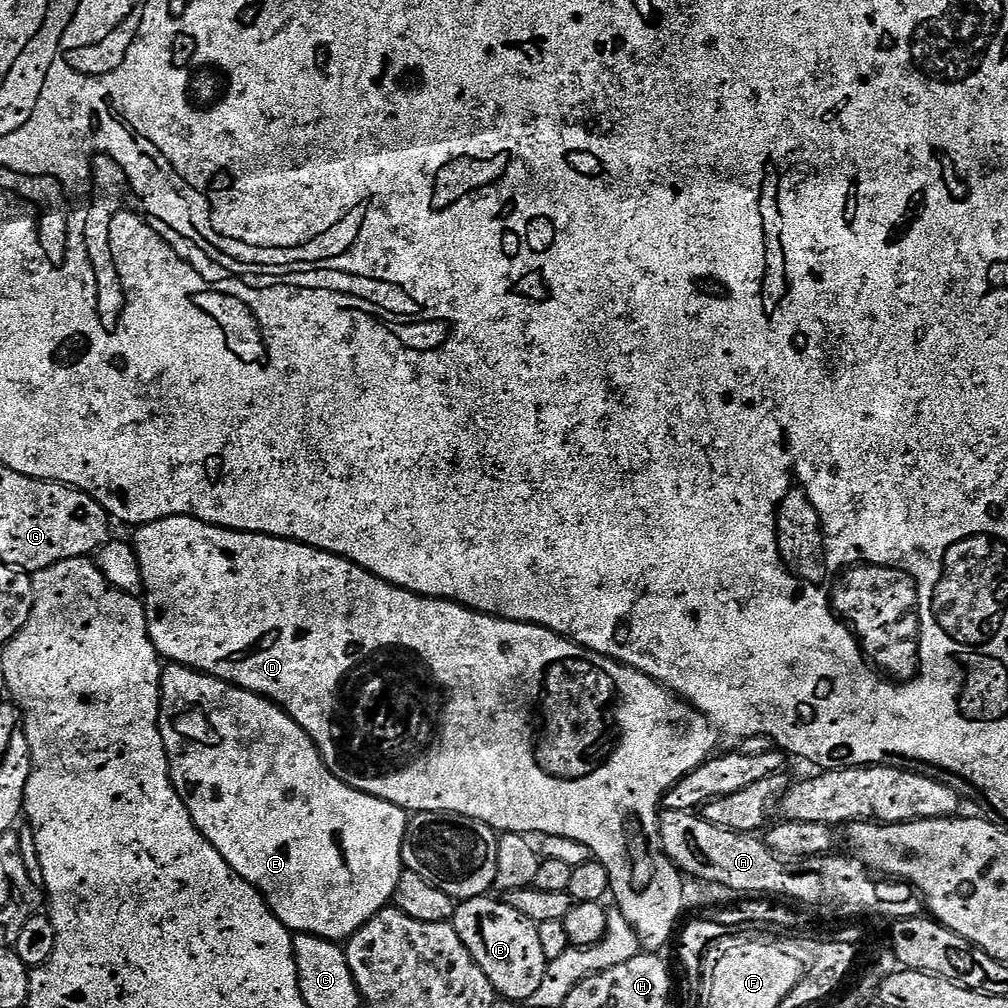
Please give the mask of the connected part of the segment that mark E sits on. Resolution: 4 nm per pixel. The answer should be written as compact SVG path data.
M169 663L160 674L160 733L168 755L168 772L172 775L172 784L190 810L194 826L212 843L214 850L226 858L226 862L239 876L246 878L246 882L253 884L263 894L270 910L288 927L289 932L347 942L366 922L370 922L370 918L393 903L398 878L404 868L400 855L409 813L382 798L354 790L343 779L339 780L341 777L328 769L306 730L302 730L302 726L298 726L298 722L294 722L294 718L287 716L272 700L217 676L207 676L205 672L194 672L181 664Z

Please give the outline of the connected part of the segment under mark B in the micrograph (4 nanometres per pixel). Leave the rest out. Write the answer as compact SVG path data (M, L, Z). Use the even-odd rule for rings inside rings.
M491 895L479 896L473 900L461 900L451 923L458 938L470 950L474 962L482 966L486 978L496 987L497 993L505 1000L526 1002L538 990L548 969L546 954L542 954L542 942L538 942L538 930L518 910L514 910L503 899L492 900Z

